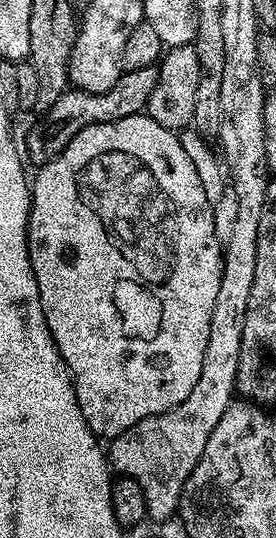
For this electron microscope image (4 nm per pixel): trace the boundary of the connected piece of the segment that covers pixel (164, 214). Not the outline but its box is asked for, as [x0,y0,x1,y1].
[29,113,223,439]

